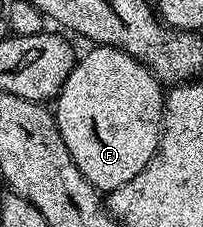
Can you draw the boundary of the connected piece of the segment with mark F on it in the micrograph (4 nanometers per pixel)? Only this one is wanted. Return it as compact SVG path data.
M110 45L89 47L82 57L80 54L71 75L67 75L55 104L57 126L63 135L63 143L67 143L67 151L71 151L71 159L75 159L79 171L97 190L112 191L123 187L123 183L131 183L131 179L135 179L147 163L151 163L161 138L165 93L157 76L131 55Z

